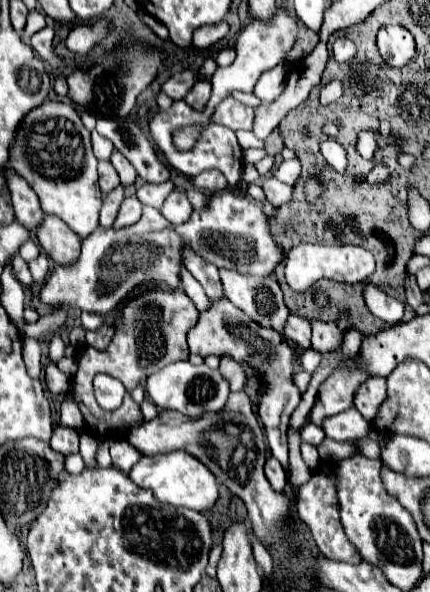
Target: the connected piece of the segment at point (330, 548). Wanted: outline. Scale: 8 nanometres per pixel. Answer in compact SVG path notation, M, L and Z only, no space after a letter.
M323 464L317 472L313 472L311 480L307 484L303 484L299 488L299 498L297 498L297 512L301 514L301 520L305 520L313 540L317 542L317 546L323 550L325 558L329 560L337 560L337 558L349 558L349 560L337 560L337 562L349 562L349 564L357 564L361 562L361 556L357 554L357 550L351 546L351 542L347 540L343 526L339 522L339 508L337 508L337 492L333 486L333 470L329 464Z

